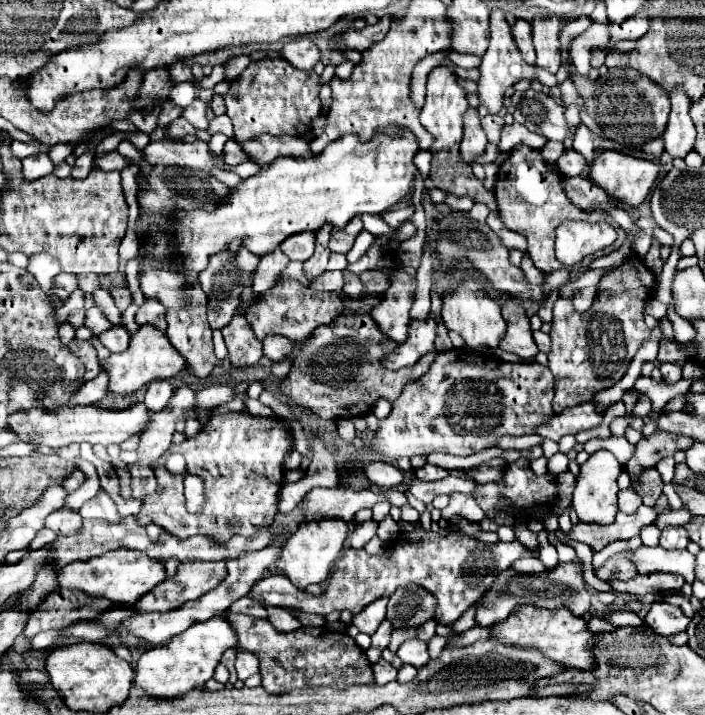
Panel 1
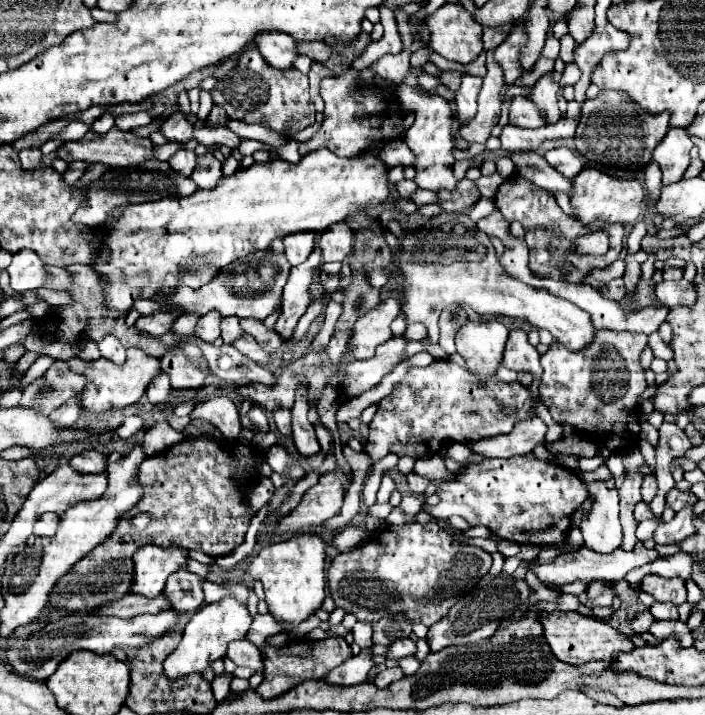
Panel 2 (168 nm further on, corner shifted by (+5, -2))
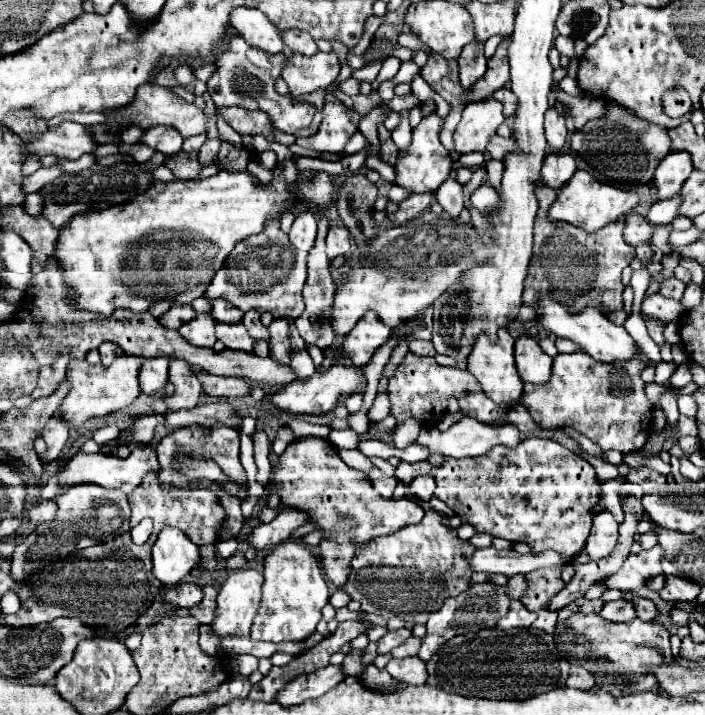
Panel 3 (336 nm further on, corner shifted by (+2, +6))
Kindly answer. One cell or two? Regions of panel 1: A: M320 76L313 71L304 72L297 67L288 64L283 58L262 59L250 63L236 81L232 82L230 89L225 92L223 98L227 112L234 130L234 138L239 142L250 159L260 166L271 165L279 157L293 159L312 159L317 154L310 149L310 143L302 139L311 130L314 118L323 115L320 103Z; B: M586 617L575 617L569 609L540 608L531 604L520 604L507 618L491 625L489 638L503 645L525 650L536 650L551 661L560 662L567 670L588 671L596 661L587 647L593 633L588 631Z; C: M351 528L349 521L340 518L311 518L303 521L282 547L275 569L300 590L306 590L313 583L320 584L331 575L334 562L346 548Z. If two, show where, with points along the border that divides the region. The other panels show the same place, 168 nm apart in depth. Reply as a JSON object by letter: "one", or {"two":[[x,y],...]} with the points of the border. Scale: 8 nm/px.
{"A":{"two":[[300,136],[262,133],[240,143]]},"B":"one","C":"one"}

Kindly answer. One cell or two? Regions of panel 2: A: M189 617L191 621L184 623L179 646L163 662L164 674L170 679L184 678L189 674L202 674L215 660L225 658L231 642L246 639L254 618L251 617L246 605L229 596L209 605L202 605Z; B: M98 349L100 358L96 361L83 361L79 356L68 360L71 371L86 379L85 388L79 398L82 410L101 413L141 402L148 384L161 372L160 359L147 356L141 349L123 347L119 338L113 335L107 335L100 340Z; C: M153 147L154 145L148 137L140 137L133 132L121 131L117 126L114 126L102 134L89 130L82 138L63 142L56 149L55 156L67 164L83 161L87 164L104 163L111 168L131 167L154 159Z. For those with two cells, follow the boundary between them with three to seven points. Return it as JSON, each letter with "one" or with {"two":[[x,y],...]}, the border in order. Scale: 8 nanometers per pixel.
{"A":"one","B":{"two":[[126,348],[125,360],[122,363],[117,364],[107,358],[100,358]]},"C":"one"}

